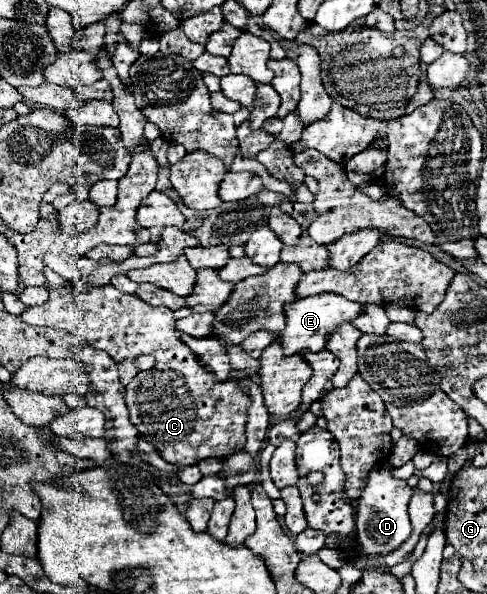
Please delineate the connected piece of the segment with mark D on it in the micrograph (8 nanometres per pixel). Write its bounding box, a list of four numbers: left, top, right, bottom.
[355,462,413,556]

